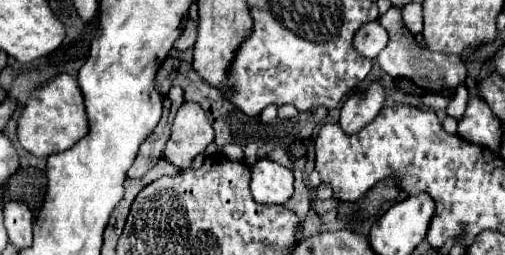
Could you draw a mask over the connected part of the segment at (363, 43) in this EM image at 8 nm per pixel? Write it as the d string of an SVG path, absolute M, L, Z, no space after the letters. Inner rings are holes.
M378 20L368 22L364 28L360 28L360 34L356 34L354 40L354 48L368 56L368 58L376 58L388 44L388 32L386 28L380 26Z

